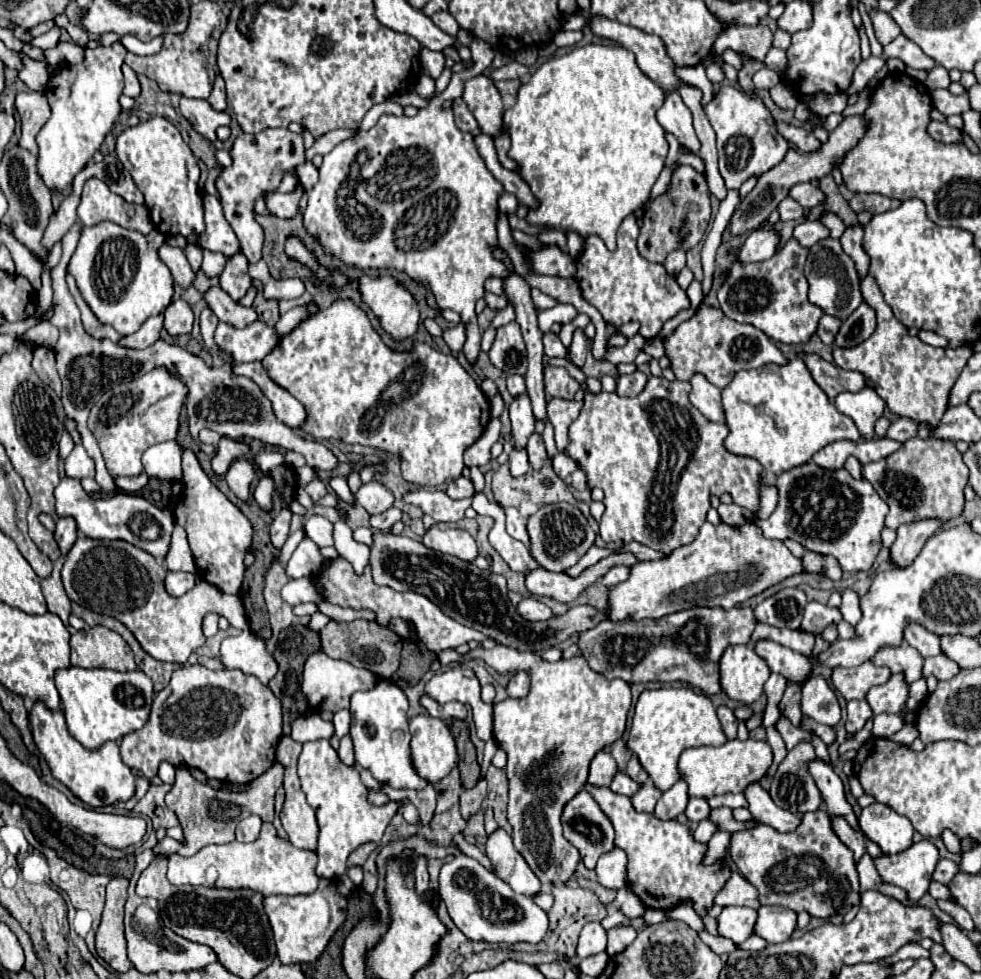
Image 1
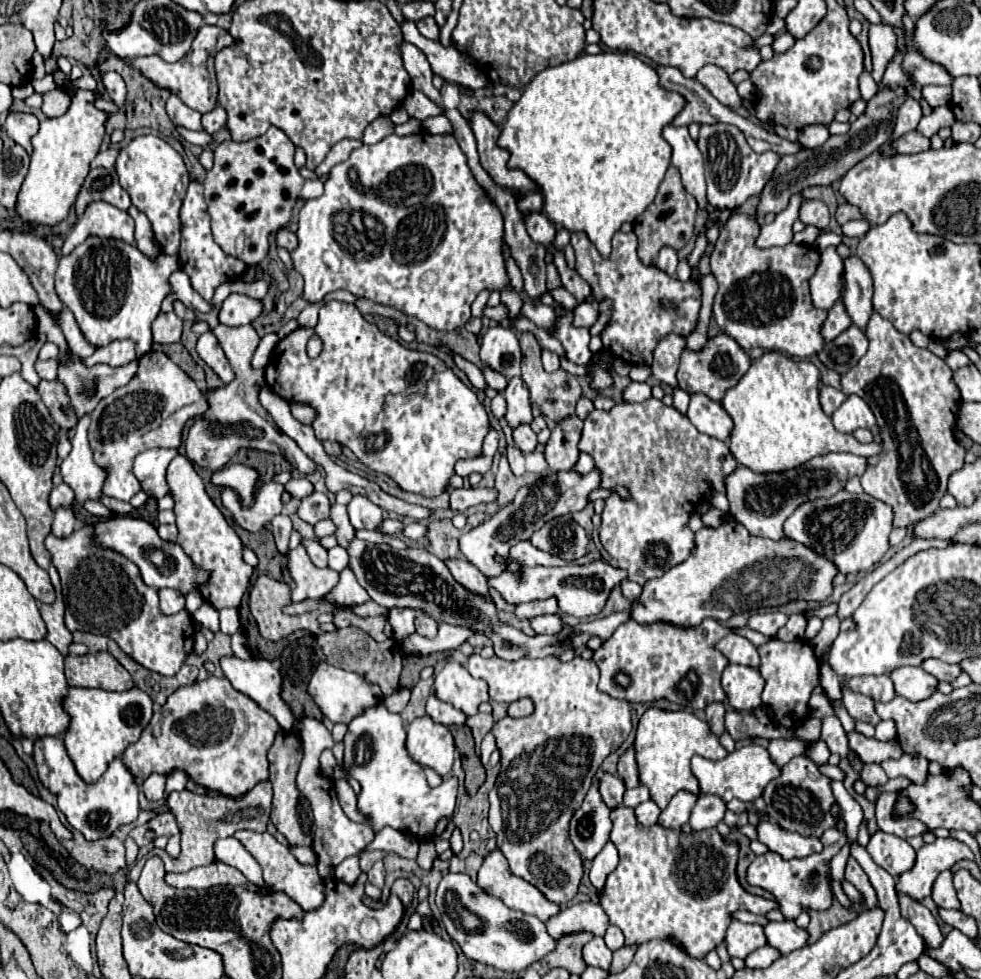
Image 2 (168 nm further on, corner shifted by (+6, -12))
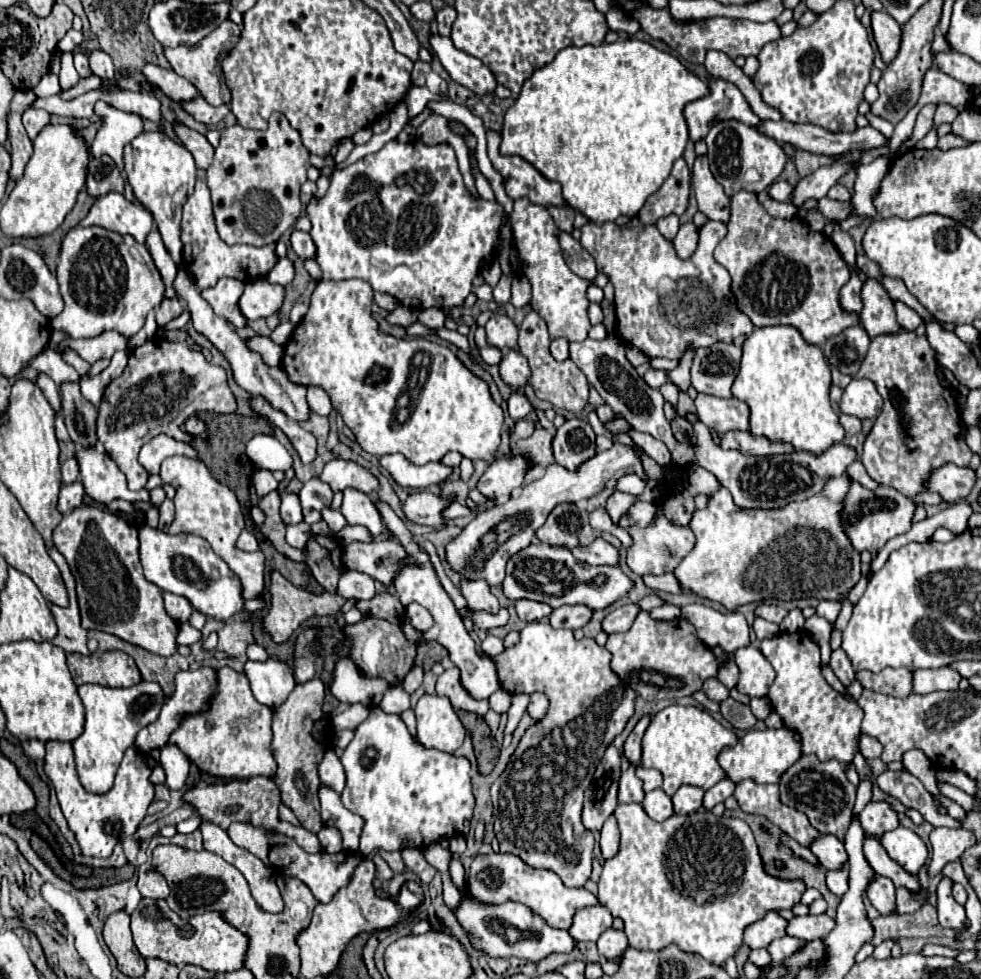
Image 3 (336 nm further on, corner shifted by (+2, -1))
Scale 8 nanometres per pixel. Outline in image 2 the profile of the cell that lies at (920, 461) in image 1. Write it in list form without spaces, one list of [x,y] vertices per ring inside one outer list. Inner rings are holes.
[[[873,313],[867,331],[869,351],[861,357],[857,367],[841,377],[845,395],[859,395],[867,401],[873,415],[877,417],[883,449],[877,457],[867,457],[867,471],[861,475],[865,493],[877,497],[893,507],[893,527],[907,527],[933,515],[939,509],[939,499],[947,491],[947,479],[953,471],[965,463],[965,449],[955,439],[955,411],[961,403],[957,387],[953,385],[953,371],[943,359],[933,355],[929,349],[915,347],[909,335],[897,331],[891,321]]]

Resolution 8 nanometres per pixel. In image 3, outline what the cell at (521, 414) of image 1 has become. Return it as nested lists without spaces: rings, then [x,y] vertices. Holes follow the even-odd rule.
[[[509,350],[503,356],[503,360],[499,364],[499,372],[501,372],[503,382],[509,384],[511,388],[523,388],[531,376],[531,370],[525,362],[525,356],[519,356],[519,352],[515,352],[515,350]]]

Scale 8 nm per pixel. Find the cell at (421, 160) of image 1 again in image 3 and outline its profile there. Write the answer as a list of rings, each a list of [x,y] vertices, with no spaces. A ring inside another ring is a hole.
[[[389,140],[379,152],[339,170],[323,198],[313,196],[307,204],[311,238],[317,246],[315,260],[321,266],[321,280],[361,278],[377,292],[395,296],[411,308],[455,308],[463,306],[471,282],[493,260],[497,234],[503,222],[499,202],[473,198],[457,166],[455,150],[449,144],[425,144],[421,140]]]

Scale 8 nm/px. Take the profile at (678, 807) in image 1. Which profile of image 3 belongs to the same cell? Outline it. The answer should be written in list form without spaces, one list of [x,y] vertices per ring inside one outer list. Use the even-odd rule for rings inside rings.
[[[681,786],[675,794],[673,794],[673,810],[675,814],[691,814],[695,810],[701,808],[701,800],[703,800],[705,790],[697,788],[697,786]]]

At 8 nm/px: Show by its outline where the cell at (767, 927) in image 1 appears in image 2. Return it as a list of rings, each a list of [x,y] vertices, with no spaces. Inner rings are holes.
[[[771,921],[769,925],[765,925],[765,935],[767,943],[779,949],[781,955],[789,955],[795,949],[801,949],[809,939],[807,929],[797,927],[793,921]]]

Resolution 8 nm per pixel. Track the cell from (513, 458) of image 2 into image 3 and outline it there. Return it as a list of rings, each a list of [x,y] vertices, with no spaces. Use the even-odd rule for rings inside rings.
[[[521,420],[521,422],[515,422],[513,434],[517,434],[519,438],[529,438],[529,436],[533,434],[533,430],[535,430],[533,422],[529,422],[529,420]]]

